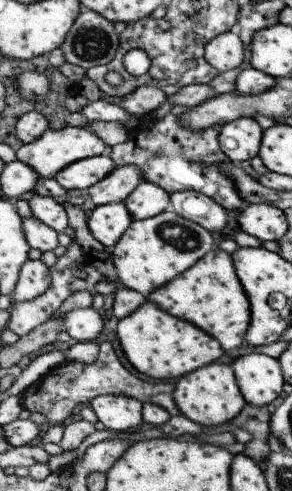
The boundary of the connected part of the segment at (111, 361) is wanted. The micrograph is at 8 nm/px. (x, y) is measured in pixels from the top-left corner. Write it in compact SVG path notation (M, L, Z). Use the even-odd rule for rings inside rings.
M109 342L100 344L98 359L93 364L81 364L75 361L67 361L45 375L41 382L37 382L27 388L24 393L23 406L29 412L43 413L49 422L61 425L67 420L79 404L85 404L89 398L95 400L103 395L125 395L139 399L142 403L153 403L167 410L171 416L181 414L178 409L174 392L175 384L171 382L147 382L137 378L133 372L129 372L121 360L117 358L113 346ZM85 398L85 402L83 402Z

